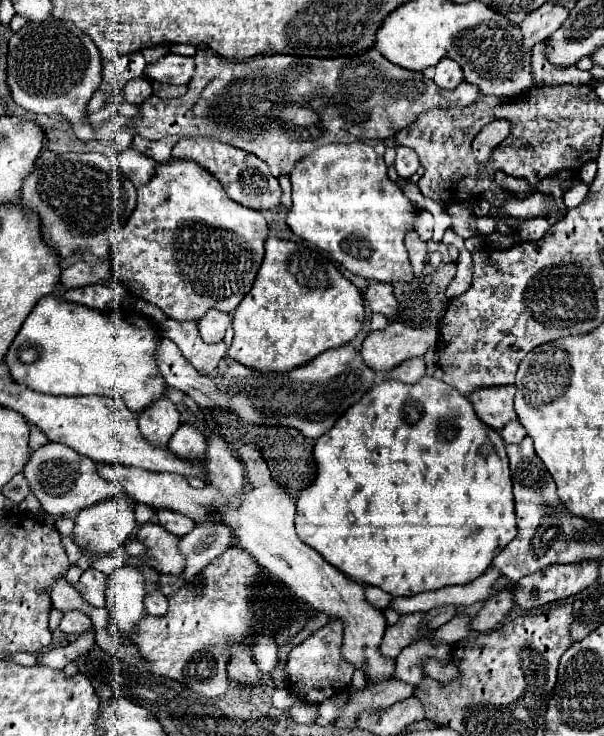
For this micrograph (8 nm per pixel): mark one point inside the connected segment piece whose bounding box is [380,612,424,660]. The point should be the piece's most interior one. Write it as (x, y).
(407, 629)

